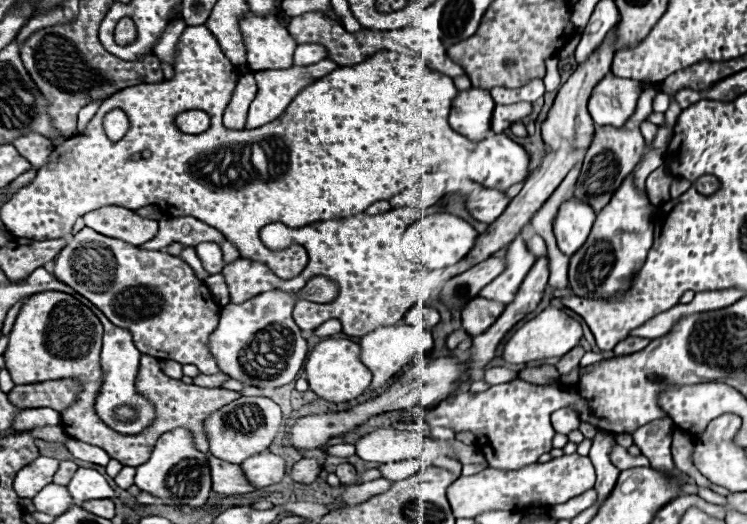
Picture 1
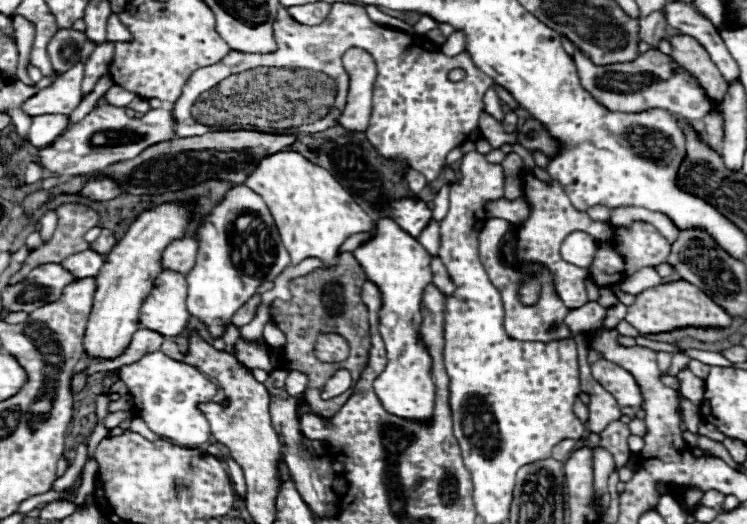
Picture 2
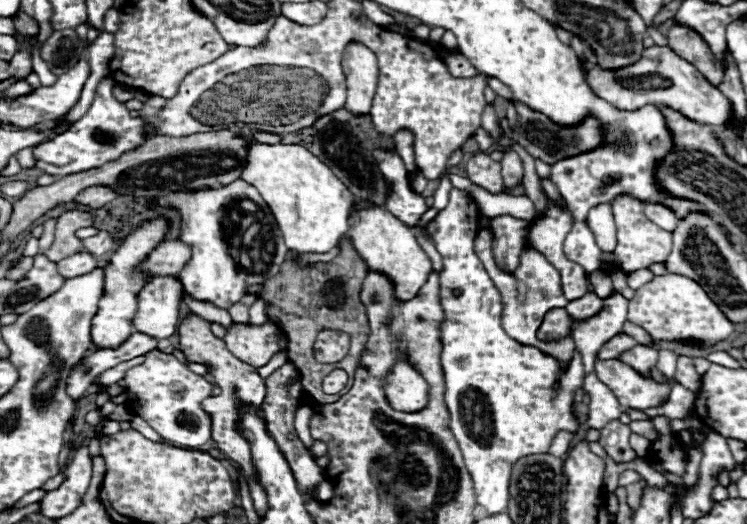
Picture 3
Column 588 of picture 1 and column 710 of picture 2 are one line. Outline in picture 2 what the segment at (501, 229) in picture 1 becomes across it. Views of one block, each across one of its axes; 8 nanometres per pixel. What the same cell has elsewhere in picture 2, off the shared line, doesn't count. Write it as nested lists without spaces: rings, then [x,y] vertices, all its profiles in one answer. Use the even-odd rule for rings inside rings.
[[[676,34],[672,40],[672,56],[674,60],[684,66],[686,70],[690,70],[698,82],[704,86],[704,90],[708,92],[710,98],[722,102],[722,96],[726,94],[726,80],[720,76],[716,64],[712,64],[708,52],[704,46],[700,46],[696,42],[696,38],[688,36],[688,34]],[[714,112],[710,116],[704,118],[704,126],[706,126],[706,140],[714,150],[720,150],[720,142],[724,136],[722,130],[722,112]]]

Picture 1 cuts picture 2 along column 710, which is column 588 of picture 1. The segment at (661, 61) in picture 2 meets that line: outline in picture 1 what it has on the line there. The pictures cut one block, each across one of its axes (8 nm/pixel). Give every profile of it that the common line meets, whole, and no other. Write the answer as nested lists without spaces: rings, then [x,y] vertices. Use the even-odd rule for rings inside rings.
[[[604,76],[588,100],[588,112],[596,126],[624,126],[636,110],[642,94],[642,82],[622,80],[618,76]]]

